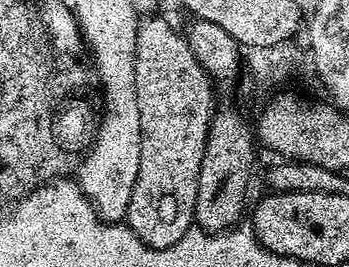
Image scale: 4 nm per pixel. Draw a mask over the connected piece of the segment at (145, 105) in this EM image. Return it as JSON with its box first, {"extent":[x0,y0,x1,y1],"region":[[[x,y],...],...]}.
{"extent":[124,18,215,250],"region":[[[165,18],[140,19],[135,44],[135,92],[139,96],[139,124],[141,125],[141,155],[139,176],[135,176],[135,192],[127,204],[124,221],[129,229],[143,240],[145,246],[156,250],[171,248],[194,225],[195,196],[199,188],[199,168],[203,164],[205,141],[215,106],[209,102],[214,83],[204,68],[195,60],[188,37],[177,35],[177,30]]]}

